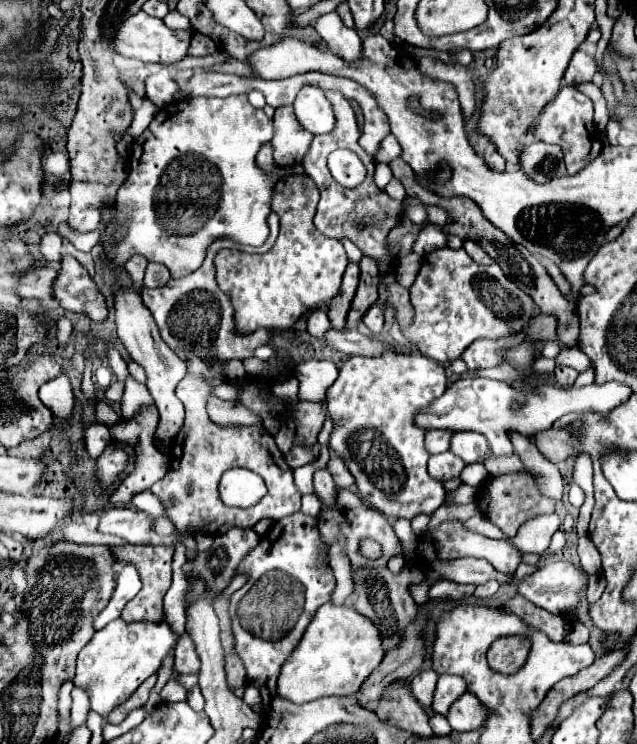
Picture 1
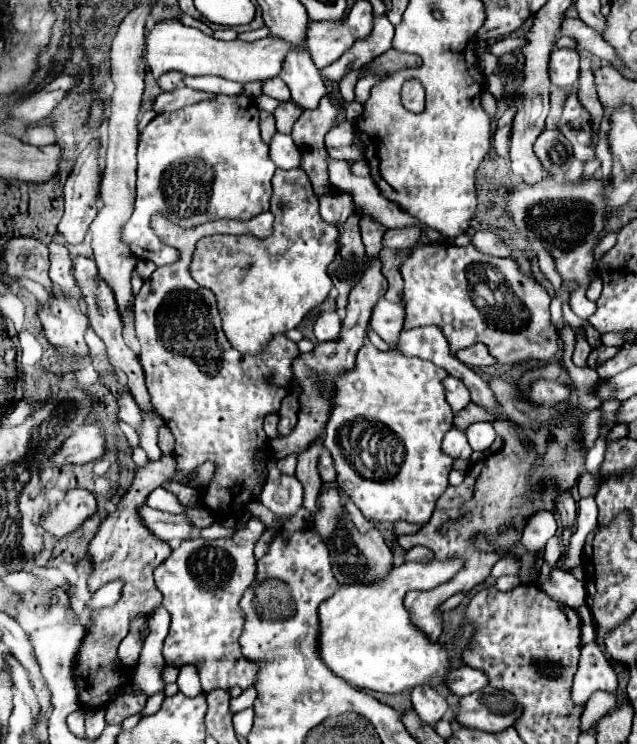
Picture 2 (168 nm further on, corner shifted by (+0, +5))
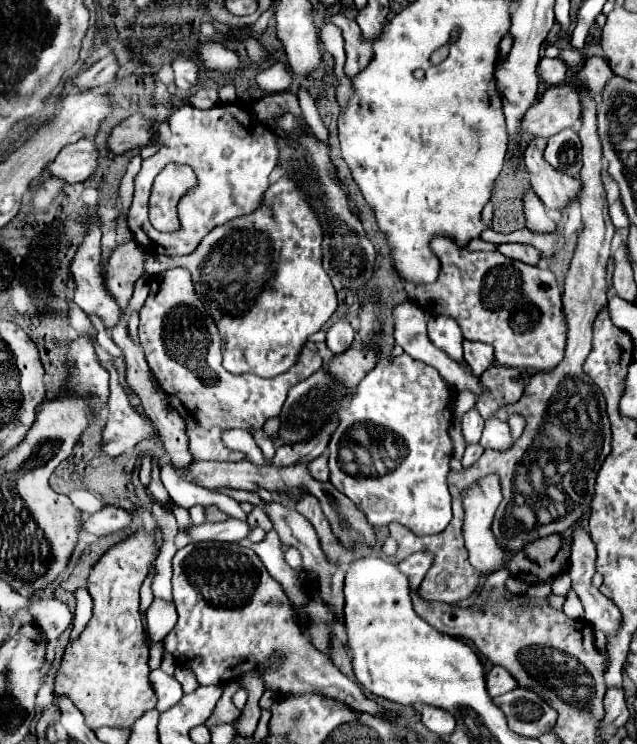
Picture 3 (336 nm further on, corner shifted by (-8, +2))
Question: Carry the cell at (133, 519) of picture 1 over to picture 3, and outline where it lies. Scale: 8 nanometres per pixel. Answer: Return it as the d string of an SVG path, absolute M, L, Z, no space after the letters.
M229 518L225 522L205 522L201 526L189 526L189 538L191 542L239 542L241 538L247 538L249 530L251 528L245 522Z

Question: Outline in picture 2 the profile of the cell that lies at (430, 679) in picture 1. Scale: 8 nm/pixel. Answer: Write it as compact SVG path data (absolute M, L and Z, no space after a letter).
M415 687L411 693L411 699L413 699L415 713L427 725L435 725L449 709L445 697L439 691L433 691L431 687Z

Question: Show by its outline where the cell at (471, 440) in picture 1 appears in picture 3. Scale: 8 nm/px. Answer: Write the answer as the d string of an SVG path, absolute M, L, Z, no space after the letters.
M497 418L487 420L483 436L481 436L481 446L491 448L491 450L507 450L511 446L507 422L501 422Z

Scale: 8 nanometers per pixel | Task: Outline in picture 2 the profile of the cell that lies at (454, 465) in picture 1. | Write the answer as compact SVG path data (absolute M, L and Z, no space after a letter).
M451 427L443 439L443 453L451 455L453 459L461 457L461 459L469 459L473 449L467 441L467 435L463 429L457 429L457 427Z

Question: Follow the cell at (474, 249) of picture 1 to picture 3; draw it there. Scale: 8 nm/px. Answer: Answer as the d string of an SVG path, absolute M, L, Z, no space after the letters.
M499 244L497 250L507 258L521 260L521 262L531 264L531 266L537 266L539 260L541 260L539 252L531 244Z

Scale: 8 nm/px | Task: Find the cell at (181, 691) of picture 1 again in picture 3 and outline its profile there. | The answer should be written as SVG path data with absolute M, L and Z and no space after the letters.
M160 668L152 670L149 680L157 696L156 709L162 713L173 707L183 696L181 684L174 678L164 673Z

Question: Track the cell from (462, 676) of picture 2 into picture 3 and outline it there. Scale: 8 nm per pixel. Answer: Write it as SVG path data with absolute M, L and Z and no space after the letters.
M493 666L487 672L487 692L489 692L491 698L501 696L501 694L505 694L505 692L509 692L513 688L517 688L517 682L511 678L511 674L505 668Z

